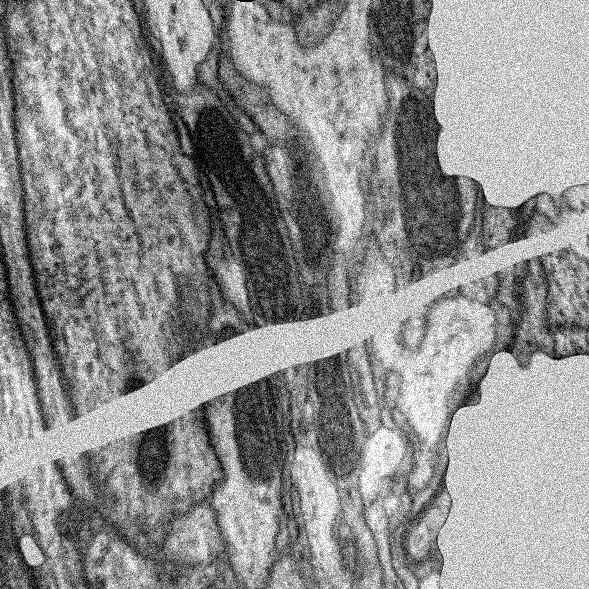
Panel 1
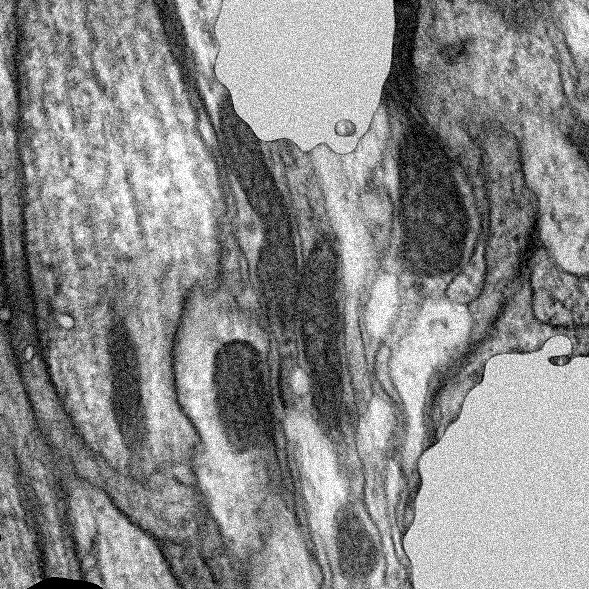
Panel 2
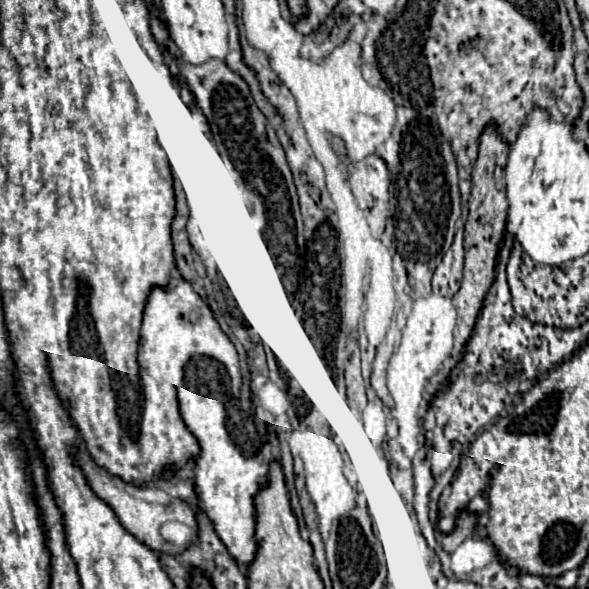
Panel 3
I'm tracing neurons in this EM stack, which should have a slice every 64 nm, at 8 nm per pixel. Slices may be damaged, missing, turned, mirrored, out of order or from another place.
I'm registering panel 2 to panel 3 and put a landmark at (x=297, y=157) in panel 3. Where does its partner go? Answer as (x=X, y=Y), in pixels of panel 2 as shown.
(x=298, y=177)

